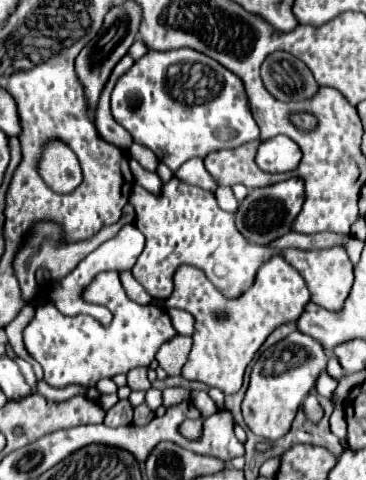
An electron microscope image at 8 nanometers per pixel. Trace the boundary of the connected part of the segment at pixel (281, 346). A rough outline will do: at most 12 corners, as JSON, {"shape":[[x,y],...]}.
{"shape":[[299,330],[265,350],[241,404],[265,440],[285,436],[329,358]]}

